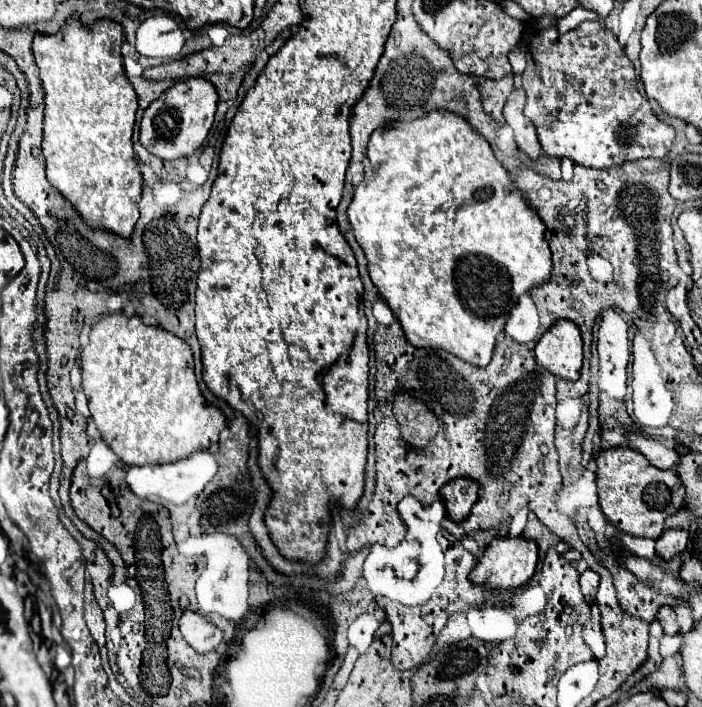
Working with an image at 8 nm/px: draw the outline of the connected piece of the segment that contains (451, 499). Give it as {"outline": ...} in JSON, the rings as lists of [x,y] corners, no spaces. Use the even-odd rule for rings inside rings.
{"outline":[[[455,479],[441,489],[441,501],[445,503],[449,519],[455,523],[461,523],[469,517],[477,497],[479,485],[471,479]]]}

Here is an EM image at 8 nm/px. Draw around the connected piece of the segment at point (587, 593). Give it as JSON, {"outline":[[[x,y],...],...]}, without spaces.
{"outline":[[[587,569],[583,575],[581,575],[581,591],[583,591],[583,597],[589,605],[593,605],[593,595],[599,587],[599,575],[591,569]]]}

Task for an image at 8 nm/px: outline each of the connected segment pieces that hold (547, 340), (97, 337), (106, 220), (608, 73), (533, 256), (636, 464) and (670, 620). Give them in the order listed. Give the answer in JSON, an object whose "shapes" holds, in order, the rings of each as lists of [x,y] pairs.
{"shapes":[[[[557,321],[535,345],[535,361],[557,379],[577,381],[581,371],[581,333],[571,321]]],[[[123,313],[101,317],[91,329],[89,339],[91,343],[81,351],[81,389],[89,399],[91,421],[123,465],[173,463],[191,457],[195,451],[205,451],[219,441],[219,433],[227,425],[225,415],[201,397],[193,373],[193,353],[183,339],[161,327],[145,325],[137,315],[127,319]]],[[[71,17],[57,35],[37,35],[33,39],[33,57],[45,91],[41,147],[45,155],[47,181],[63,195],[63,199],[77,211],[77,215],[85,219],[87,227],[131,239],[139,219],[143,179],[131,141],[137,95],[123,71],[121,45],[123,29],[119,23],[101,19],[93,27],[83,27],[77,17]]],[[[583,21],[573,31],[559,35],[555,27],[541,29],[531,41],[529,65],[523,71],[523,91],[527,95],[525,117],[533,121],[543,151],[557,159],[571,159],[577,165],[609,169],[627,161],[647,157],[663,159],[675,141],[675,129],[659,121],[647,99],[637,91],[633,63],[623,53],[615,35],[599,21]]],[[[435,111],[429,113],[421,119],[409,121],[409,123],[399,123],[393,129],[377,129],[369,137],[369,147],[367,147],[367,157],[371,161],[373,173],[365,175],[363,183],[357,185],[353,199],[347,207],[347,217],[351,225],[351,233],[355,235],[357,243],[361,245],[365,257],[367,257],[367,269],[371,275],[373,285],[377,287],[379,295],[387,301],[391,307],[393,315],[399,319],[407,341],[413,347],[425,347],[425,349],[445,349],[459,357],[465,363],[471,363],[475,367],[487,367],[491,361],[491,353],[495,347],[497,335],[503,331],[507,317],[513,309],[513,305],[519,301],[519,297],[533,287],[539,287],[541,283],[549,281],[551,275],[551,251],[545,241],[545,225],[537,217],[533,209],[527,207],[523,195],[513,187],[513,181],[509,173],[503,169],[503,165],[495,159],[489,143],[473,133],[469,123],[465,123],[463,117],[447,111]]],[[[613,447],[615,451],[601,451],[597,455],[597,495],[599,507],[605,517],[617,527],[617,531],[657,539],[663,533],[663,521],[675,513],[681,503],[685,489],[673,469],[663,471],[653,467],[641,453],[629,447]]],[[[661,607],[659,613],[657,613],[657,621],[663,625],[663,631],[667,635],[679,635],[681,627],[679,627],[677,615],[675,615],[675,611],[671,607]]]]}

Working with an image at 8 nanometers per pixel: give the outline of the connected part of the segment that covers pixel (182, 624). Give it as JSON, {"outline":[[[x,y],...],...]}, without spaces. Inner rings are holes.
{"outline":[[[185,611],[179,619],[179,631],[183,639],[197,651],[197,653],[209,653],[217,649],[217,645],[223,639],[221,629],[211,625],[207,619],[203,619],[199,613]]]}

